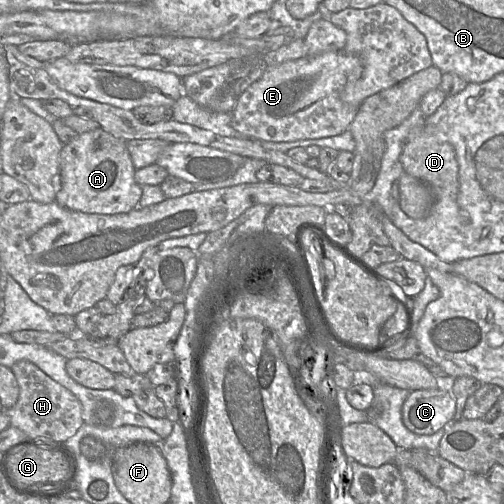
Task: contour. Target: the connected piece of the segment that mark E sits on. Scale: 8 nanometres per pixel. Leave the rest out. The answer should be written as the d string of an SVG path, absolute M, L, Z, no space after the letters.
M330 51L305 56L274 66L267 66L262 76L244 90L231 112L233 128L245 138L257 141L291 142L339 135L348 130L359 107L341 100L341 92L348 81L359 79L363 72L360 58L345 51Z

